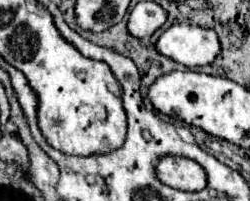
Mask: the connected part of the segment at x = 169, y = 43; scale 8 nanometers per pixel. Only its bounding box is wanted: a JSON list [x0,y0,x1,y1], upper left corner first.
[157,25,221,69]

